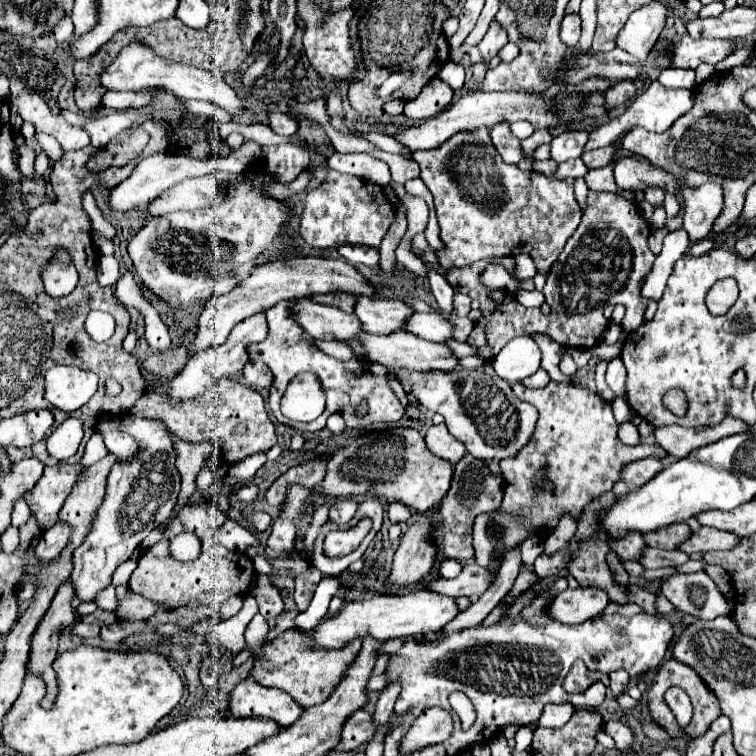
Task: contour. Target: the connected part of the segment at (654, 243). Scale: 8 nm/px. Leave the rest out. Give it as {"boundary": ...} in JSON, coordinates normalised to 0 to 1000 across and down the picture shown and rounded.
{"boundary":[[[878,302],[874,304],[869,304],[865,310],[865,306],[862,306],[862,313],[860,313],[860,320],[857,321],[860,331],[862,332],[862,335],[866,339],[870,339],[876,331],[876,325],[877,325],[877,316],[878,313],[885,308],[885,306]]]}

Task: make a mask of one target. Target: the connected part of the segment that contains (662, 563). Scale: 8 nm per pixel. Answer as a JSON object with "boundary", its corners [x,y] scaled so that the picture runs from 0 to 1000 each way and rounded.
{"boundary":[[[853,725],[845,735],[845,746],[851,751],[885,751],[909,743],[909,733],[898,733],[898,728],[874,728],[874,725]]]}

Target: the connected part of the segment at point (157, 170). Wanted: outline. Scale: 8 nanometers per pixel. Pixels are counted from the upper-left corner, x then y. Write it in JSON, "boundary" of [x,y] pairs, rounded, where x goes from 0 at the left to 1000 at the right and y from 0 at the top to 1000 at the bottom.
{"boundary":[[[208,201],[192,212],[187,212],[179,225],[173,228],[171,235],[165,235],[160,243],[155,243],[147,257],[144,257],[144,267],[142,272],[147,278],[176,278],[176,275],[189,275],[194,267],[205,265],[213,254],[218,254],[221,249],[237,243],[245,235],[255,235],[255,233],[269,233],[274,228],[284,228],[290,222],[298,222],[298,212],[284,212],[284,209],[274,209],[271,214],[261,214],[250,206],[237,206],[237,204],[221,204],[221,201]]]}

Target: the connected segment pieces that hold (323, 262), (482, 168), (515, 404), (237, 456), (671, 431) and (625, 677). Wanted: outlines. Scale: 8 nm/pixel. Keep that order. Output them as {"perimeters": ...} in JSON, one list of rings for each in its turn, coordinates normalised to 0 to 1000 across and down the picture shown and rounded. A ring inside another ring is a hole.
{"perimeters":[[[[403,339],[393,344],[361,344],[356,349],[340,352],[329,368],[319,370],[306,386],[295,392],[279,392],[263,413],[258,447],[253,450],[253,466],[261,468],[276,458],[292,458],[311,429],[329,421],[343,410],[353,410],[374,397],[393,397],[398,392],[411,389],[433,389],[433,386],[451,386],[462,384],[464,389],[493,389],[493,381],[485,370],[459,347],[454,344],[435,344],[422,339]]],[[[631,169],[626,177],[602,177],[589,193],[549,201],[546,212],[557,220],[557,238],[575,267],[586,317],[586,328],[578,331],[578,344],[589,357],[612,354],[636,341],[700,333],[708,344],[710,360],[721,362],[769,294],[769,275],[761,265],[758,246],[747,238],[734,238],[708,226],[689,228],[684,220],[663,214],[663,206],[657,206],[657,198],[652,198],[652,190],[647,188],[647,169]]],[[[517,489],[533,508],[538,521],[546,521],[565,542],[581,545],[589,553],[589,563],[599,579],[604,579],[618,601],[631,608],[668,608],[681,606],[705,577],[710,558],[710,540],[687,529],[676,511],[655,495],[636,489],[604,489],[604,492],[573,492],[573,495],[536,495],[536,489]]],[[[307,500],[288,503],[283,511],[283,516],[272,517],[269,522],[253,530],[233,536],[224,534],[218,522],[209,521],[204,517],[194,517],[172,541],[172,548],[192,553],[212,553],[234,579],[239,579],[239,582],[245,582],[245,585],[282,585],[282,587],[287,590],[290,611],[298,611],[298,614],[303,614],[303,616],[319,611],[319,608],[327,606],[329,601],[353,598],[356,593],[361,593],[361,590],[366,587],[364,563],[361,563],[361,558],[358,558],[356,550],[353,550],[348,524],[345,524],[340,516],[327,513],[327,511],[316,508],[313,503]],[[313,561],[324,561],[327,571],[324,571],[321,577],[313,577],[313,574],[311,574],[311,563],[313,563]]],[[[962,550],[956,558],[946,561],[946,563],[933,563],[933,566],[903,566],[898,561],[890,563],[872,563],[864,569],[866,585],[882,595],[890,606],[901,608],[906,606],[911,598],[948,585],[951,579],[967,577],[967,574],[978,574],[991,569],[991,563],[985,563],[983,558],[978,558],[970,550]]],[[[819,884],[819,886],[811,886],[811,889],[806,889],[806,902],[808,902],[808,915],[813,918],[813,923],[816,921],[821,921],[824,918],[824,910],[829,907],[829,902],[832,902],[832,892],[824,886],[824,884]]]]}

